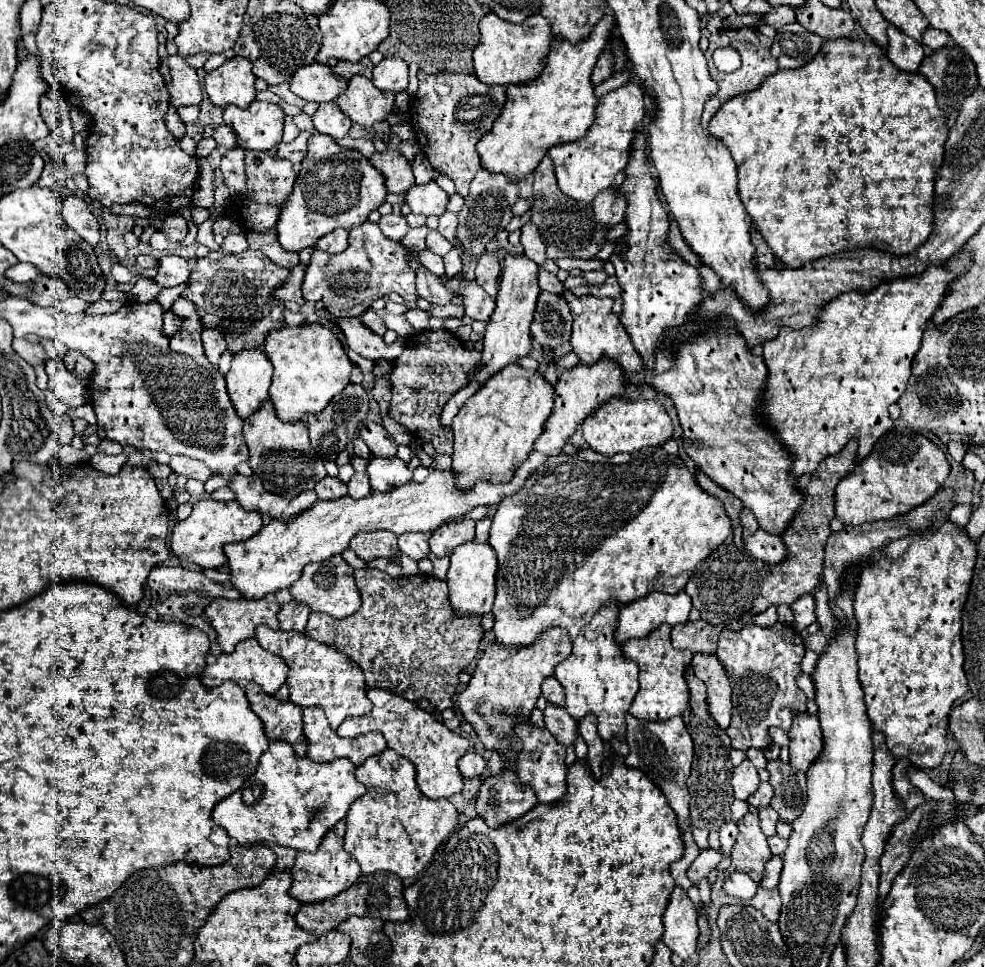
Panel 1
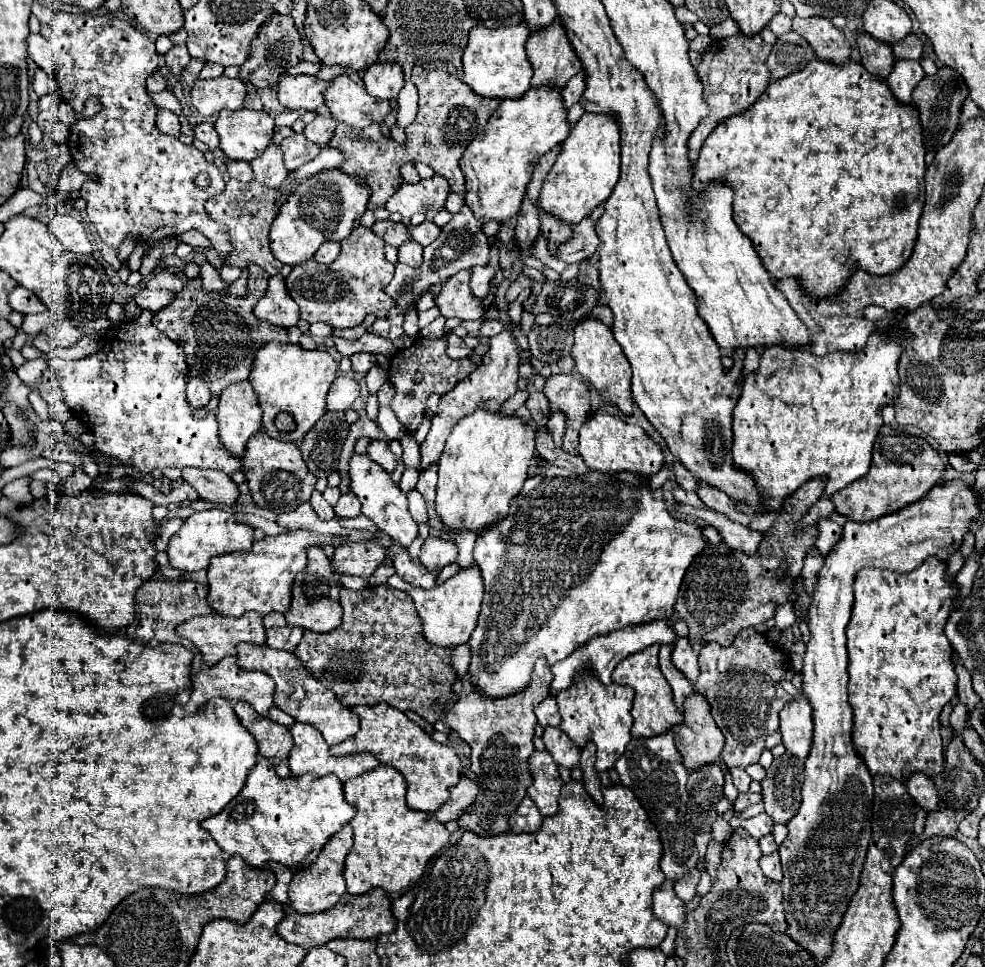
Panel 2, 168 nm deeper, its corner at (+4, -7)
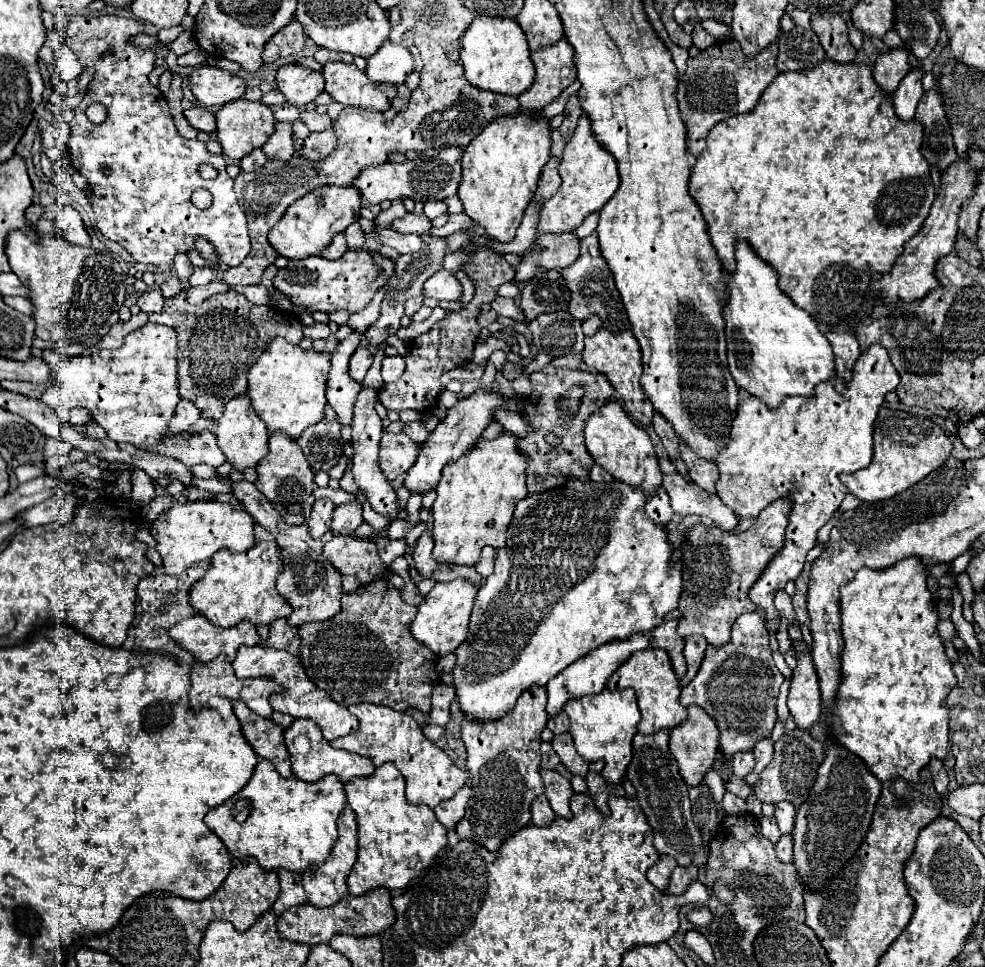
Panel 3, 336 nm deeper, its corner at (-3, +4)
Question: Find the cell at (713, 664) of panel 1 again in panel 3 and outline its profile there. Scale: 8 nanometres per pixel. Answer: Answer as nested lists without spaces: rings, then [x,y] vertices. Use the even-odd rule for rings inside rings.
[[[696,704],[688,708],[688,718],[670,730],[670,750],[676,756],[678,770],[688,786],[698,786],[704,774],[712,768],[714,756],[718,752],[718,738],[720,732],[716,728],[716,720],[708,718],[704,708],[696,708]]]

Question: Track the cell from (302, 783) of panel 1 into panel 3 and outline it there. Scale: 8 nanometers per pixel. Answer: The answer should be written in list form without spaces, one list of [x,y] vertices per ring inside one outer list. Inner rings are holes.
[[[260,760],[254,768],[254,774],[250,782],[232,798],[228,798],[224,804],[216,806],[206,814],[206,826],[216,832],[216,836],[224,842],[228,852],[234,858],[248,858],[254,856],[264,870],[280,870],[288,868],[292,872],[302,874],[308,870],[312,864],[324,862],[330,856],[332,844],[336,842],[338,836],[338,818],[340,812],[346,808],[346,792],[344,792],[344,782],[336,780],[336,776],[324,776],[318,782],[304,782],[292,778],[282,778],[268,760]]]

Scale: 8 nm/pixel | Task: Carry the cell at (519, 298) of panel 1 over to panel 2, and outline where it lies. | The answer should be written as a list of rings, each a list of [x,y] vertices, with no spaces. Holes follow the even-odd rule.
[[[507,325],[501,335],[491,337],[491,347],[489,347],[487,355],[483,357],[483,363],[467,379],[463,379],[453,391],[445,393],[441,397],[439,409],[433,417],[431,431],[427,433],[425,441],[419,445],[419,451],[421,451],[421,461],[419,461],[421,467],[419,469],[421,471],[425,471],[433,463],[437,463],[437,459],[441,457],[445,439],[449,437],[451,429],[457,425],[459,419],[471,415],[477,407],[483,407],[487,411],[497,411],[501,407],[501,403],[505,403],[517,391],[517,379],[519,379],[517,367],[519,367],[519,363],[521,363],[521,357],[519,357],[517,343],[515,343],[515,337],[513,337],[513,327]]]

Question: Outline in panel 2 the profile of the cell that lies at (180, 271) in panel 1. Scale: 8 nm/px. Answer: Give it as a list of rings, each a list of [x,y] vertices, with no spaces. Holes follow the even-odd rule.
[[[143,289],[135,295],[135,303],[141,307],[141,309],[147,309],[147,311],[161,311],[165,305],[169,305],[169,301],[173,299],[175,295],[169,295],[167,291],[151,291],[151,289]]]

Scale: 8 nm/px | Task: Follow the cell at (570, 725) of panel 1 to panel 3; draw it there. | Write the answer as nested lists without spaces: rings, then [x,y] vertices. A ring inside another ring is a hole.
[[[564,732],[564,736],[554,736],[550,744],[552,744],[554,752],[560,756],[560,760],[570,768],[572,774],[584,776],[584,774],[588,772],[588,766],[590,766],[590,764],[576,752],[574,740],[572,740],[570,732]]]

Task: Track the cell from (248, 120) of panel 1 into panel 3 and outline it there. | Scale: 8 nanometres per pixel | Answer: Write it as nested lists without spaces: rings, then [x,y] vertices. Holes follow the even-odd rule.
[[[246,98],[224,104],[216,112],[216,120],[218,120],[218,126],[216,126],[218,142],[222,144],[224,154],[232,160],[240,160],[244,154],[252,152],[254,148],[262,148],[262,144],[268,142],[268,136],[272,136],[274,124],[276,124],[270,106],[266,106],[262,102],[250,102]]]

